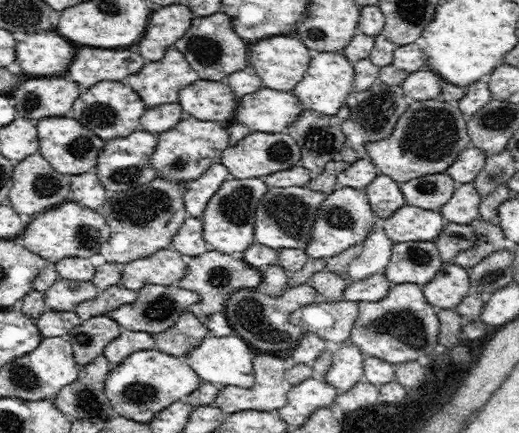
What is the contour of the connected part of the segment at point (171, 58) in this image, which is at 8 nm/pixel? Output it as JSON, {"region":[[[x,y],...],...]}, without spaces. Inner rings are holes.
{"region":[[[175,45],[166,50],[160,61],[144,63],[143,67],[124,81],[130,83],[146,108],[178,102],[179,91],[199,78]]]}

